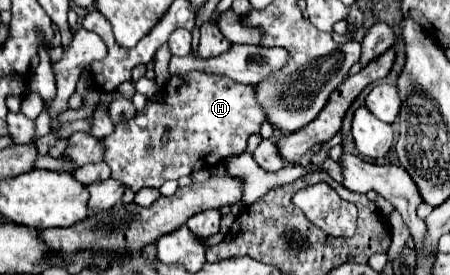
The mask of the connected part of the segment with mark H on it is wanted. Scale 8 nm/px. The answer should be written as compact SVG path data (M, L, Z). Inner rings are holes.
M191 71L187 75L173 75L165 83L161 101L147 101L145 109L137 111L133 119L117 123L115 131L103 139L103 161L111 167L111 177L123 181L131 191L143 187L159 189L169 179L179 179L191 175L193 171L221 163L227 157L241 155L247 149L247 139L257 135L265 115L257 107L257 97L253 97L251 85L241 85L225 75L207 75L201 71ZM163 131L169 131L169 141L163 143Z

